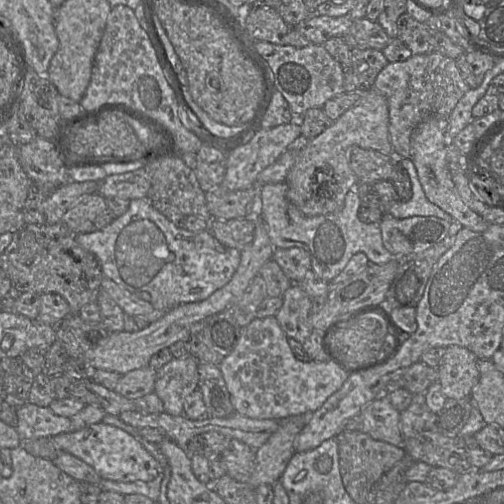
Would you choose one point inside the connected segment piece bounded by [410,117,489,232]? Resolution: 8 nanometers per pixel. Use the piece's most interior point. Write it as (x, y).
(428, 144)

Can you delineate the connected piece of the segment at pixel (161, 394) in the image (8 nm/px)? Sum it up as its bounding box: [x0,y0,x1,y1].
[154,356,198,416]

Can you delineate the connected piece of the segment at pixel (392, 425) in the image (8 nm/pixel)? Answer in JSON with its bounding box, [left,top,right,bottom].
[362,394,404,447]

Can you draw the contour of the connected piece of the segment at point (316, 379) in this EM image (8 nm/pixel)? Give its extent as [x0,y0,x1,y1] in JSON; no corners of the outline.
[221,316,350,419]

